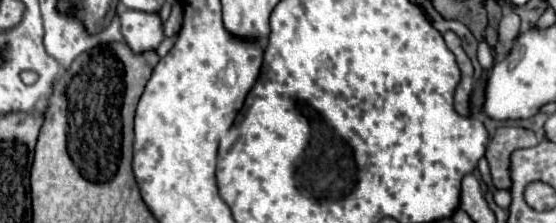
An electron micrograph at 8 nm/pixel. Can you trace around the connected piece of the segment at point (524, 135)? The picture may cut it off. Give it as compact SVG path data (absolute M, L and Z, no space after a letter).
M503 127L497 129L495 137L491 139L487 147L487 161L491 169L491 179L497 189L509 189L511 187L511 177L509 177L509 155L515 149L521 147L533 147L537 143L537 135L527 129L519 127Z

